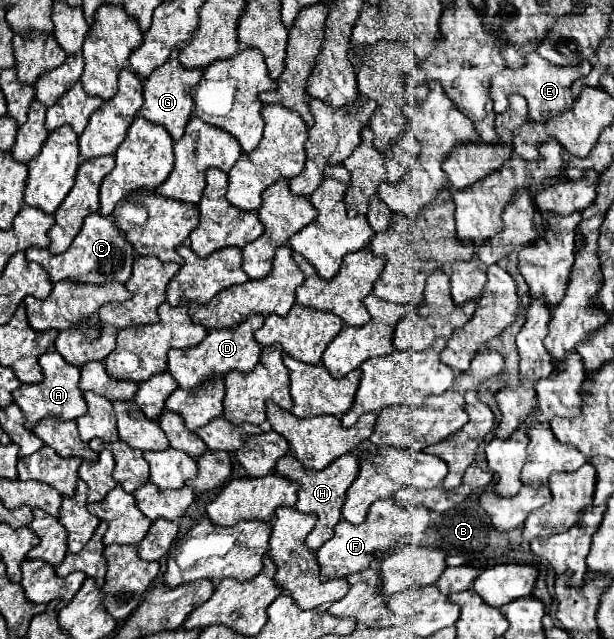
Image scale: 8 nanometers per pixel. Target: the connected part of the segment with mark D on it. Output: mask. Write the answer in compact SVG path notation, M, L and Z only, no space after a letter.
M253 314L235 328L209 328L207 336L201 344L193 348L181 348L181 350L171 350L167 356L167 370L171 376L179 382L181 388L193 388L199 386L203 380L207 380L211 374L223 376L229 370L241 370L249 372L253 366L259 362L261 346L255 342L253 332L261 328L265 322L265 316Z

